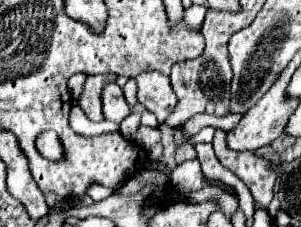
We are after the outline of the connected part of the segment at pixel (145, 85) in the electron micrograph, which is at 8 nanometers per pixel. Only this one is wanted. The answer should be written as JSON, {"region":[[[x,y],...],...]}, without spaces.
{"region":[[[144,72],[136,76],[138,82],[138,102],[156,114],[162,124],[166,116],[176,106],[176,94],[170,86],[170,78],[160,72]]]}

